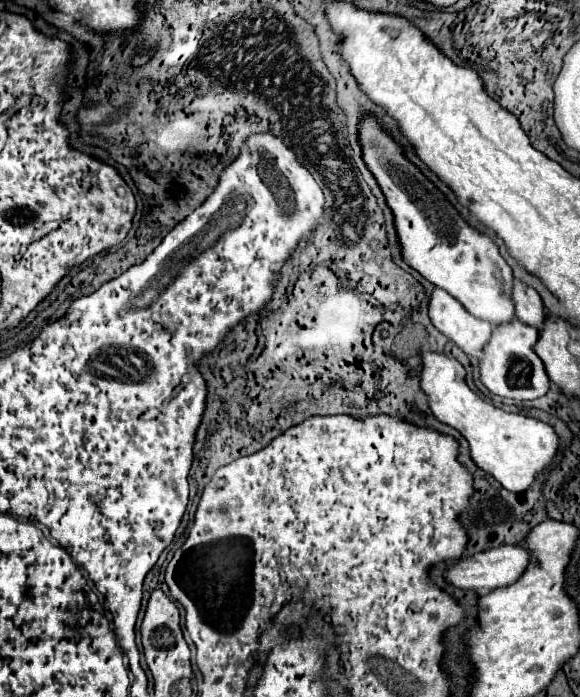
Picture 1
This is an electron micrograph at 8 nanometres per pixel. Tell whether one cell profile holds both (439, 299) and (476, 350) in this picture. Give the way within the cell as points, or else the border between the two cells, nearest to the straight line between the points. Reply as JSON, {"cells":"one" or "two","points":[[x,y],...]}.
{"cells":"one","points":[[451,306]]}

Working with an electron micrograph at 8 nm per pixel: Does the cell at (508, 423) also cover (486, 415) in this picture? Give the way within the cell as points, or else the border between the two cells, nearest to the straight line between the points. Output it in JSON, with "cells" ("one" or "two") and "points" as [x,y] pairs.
{"cells":"one","points":[[497,419]]}

